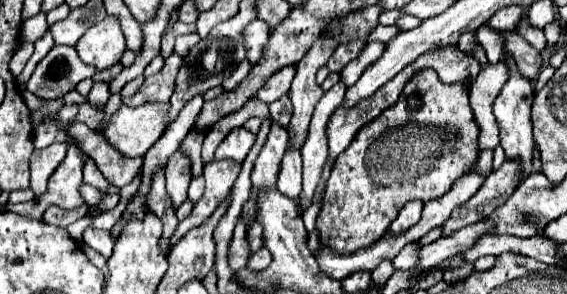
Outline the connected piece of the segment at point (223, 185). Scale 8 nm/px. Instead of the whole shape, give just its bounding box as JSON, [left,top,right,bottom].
[172,159,240,245]

